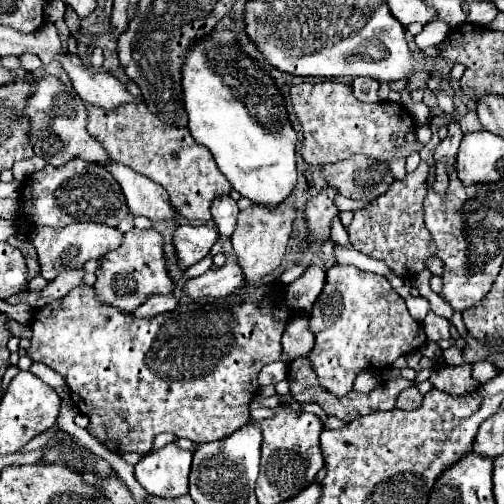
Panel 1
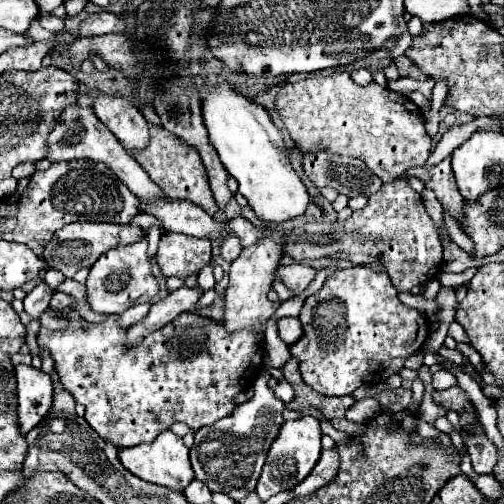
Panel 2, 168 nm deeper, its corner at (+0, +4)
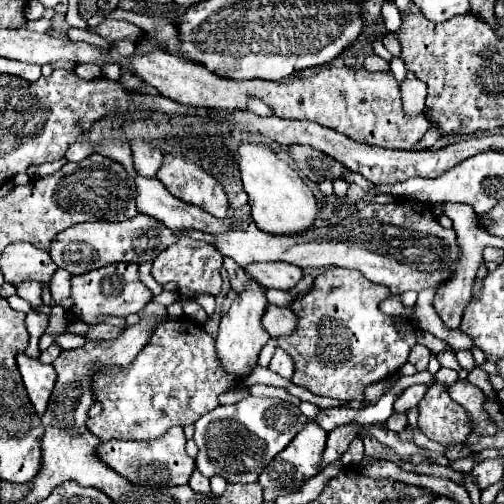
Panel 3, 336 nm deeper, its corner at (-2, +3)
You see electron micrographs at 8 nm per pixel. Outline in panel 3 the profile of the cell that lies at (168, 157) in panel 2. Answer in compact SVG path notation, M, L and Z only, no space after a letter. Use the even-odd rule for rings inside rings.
M165 154L157 178L175 198L199 206L215 218L225 218L229 202L221 184L187 156Z

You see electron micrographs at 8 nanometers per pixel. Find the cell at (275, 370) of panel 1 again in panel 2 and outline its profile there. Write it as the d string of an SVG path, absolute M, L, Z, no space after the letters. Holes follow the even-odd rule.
M267 371L257 377L255 395L249 401L237 405L233 409L233 415L195 431L195 443L191 447L191 465L195 477L203 481L211 491L227 493L235 501L241 501L247 493L255 491L267 451L273 439L279 435L281 425L285 423L285 405L281 399L275 397L273 389L267 387L269 377L271 375Z

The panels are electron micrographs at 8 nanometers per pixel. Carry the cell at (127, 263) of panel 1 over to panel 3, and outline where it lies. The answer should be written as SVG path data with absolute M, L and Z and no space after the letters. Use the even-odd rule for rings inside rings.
M115 262L81 276L71 278L71 296L75 300L71 312L87 324L95 324L99 314L129 316L143 310L143 306L153 298L153 292L139 280L139 264Z

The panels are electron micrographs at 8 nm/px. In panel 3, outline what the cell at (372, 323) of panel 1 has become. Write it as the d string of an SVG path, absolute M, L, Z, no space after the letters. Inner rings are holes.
M329 268L315 278L313 288L303 298L291 304L291 310L297 314L299 322L291 336L279 338L279 346L293 358L295 374L293 384L307 388L313 394L329 396L345 402L363 400L365 388L377 384L385 378L397 374L397 370L407 362L411 348L417 344L415 328L411 324L401 326L401 320L387 316L379 310L379 304L389 298L389 288L383 284L369 282L361 272L349 268Z

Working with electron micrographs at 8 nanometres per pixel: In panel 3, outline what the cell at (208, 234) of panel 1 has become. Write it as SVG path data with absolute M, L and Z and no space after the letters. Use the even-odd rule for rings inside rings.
M187 236L179 238L175 244L171 244L169 248L165 248L155 260L153 260L153 268L151 274L159 284L167 284L167 282L175 282L179 294L189 294L189 296L197 296L203 292L209 292L213 296L217 296L221 292L221 266L223 266L223 256L219 254L219 250L215 250L211 244L201 242L201 240L191 240Z

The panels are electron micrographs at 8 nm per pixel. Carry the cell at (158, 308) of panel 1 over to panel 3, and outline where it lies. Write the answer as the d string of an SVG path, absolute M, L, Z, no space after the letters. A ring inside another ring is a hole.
M95 324L95 326L89 326L89 332L85 334L85 340L97 340L97 338L103 338L103 340L111 340L111 338L119 336L121 332L123 332L123 328L119 328L119 326Z

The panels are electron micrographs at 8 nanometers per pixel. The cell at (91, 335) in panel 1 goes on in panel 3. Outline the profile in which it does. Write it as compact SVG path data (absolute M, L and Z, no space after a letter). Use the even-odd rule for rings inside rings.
M165 320L153 332L149 344L137 354L131 366L123 368L99 368L91 374L91 388L97 402L101 402L103 410L99 416L87 420L87 428L101 436L101 440L155 440L163 436L173 426L195 424L203 414L215 410L219 406L217 396L229 392L233 384L237 384L237 376L223 370L221 360L215 350L215 336L211 336L203 326L191 320Z

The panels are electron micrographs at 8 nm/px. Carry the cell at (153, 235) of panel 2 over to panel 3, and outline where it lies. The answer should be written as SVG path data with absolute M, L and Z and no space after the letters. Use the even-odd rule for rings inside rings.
M146 262L139 266L140 280L153 292L153 295L159 295L163 291L163 287L152 277L151 267L152 262Z

